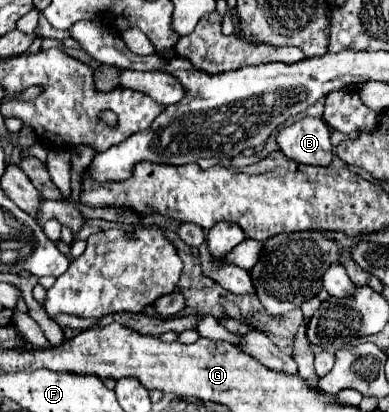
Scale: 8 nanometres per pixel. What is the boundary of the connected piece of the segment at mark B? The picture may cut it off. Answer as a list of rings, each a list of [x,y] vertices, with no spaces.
[[[302,118],[278,132],[280,150],[298,164],[328,166],[332,162],[330,130],[320,118]]]

